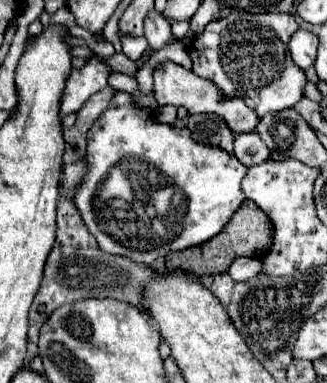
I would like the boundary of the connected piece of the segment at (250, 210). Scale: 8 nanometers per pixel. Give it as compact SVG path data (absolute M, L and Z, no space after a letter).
M247 199L247 201L243 201L243 205L235 213L235 217L231 217L231 221L221 229L221 233L217 233L205 245L197 245L195 249L169 253L165 257L165 265L167 265L167 269L183 269L197 277L217 275L217 273L225 273L235 257L243 255L243 257L261 259L267 253L267 249L271 247L271 241L273 241L273 229L271 229L271 223L267 221L267 215L253 201Z

